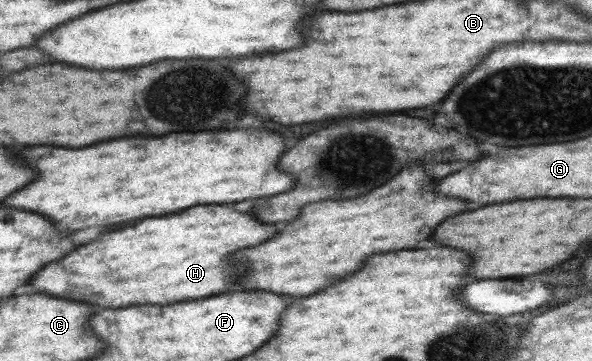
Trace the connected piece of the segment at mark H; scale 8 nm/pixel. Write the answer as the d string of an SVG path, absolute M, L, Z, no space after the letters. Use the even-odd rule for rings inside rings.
M192 206L178 214L146 218L132 228L116 230L98 242L80 246L60 262L46 264L30 284L56 298L80 300L104 308L134 304L164 306L198 300L236 286L242 268L232 268L230 256L274 234L274 224L262 224L248 212L236 212L228 206Z

